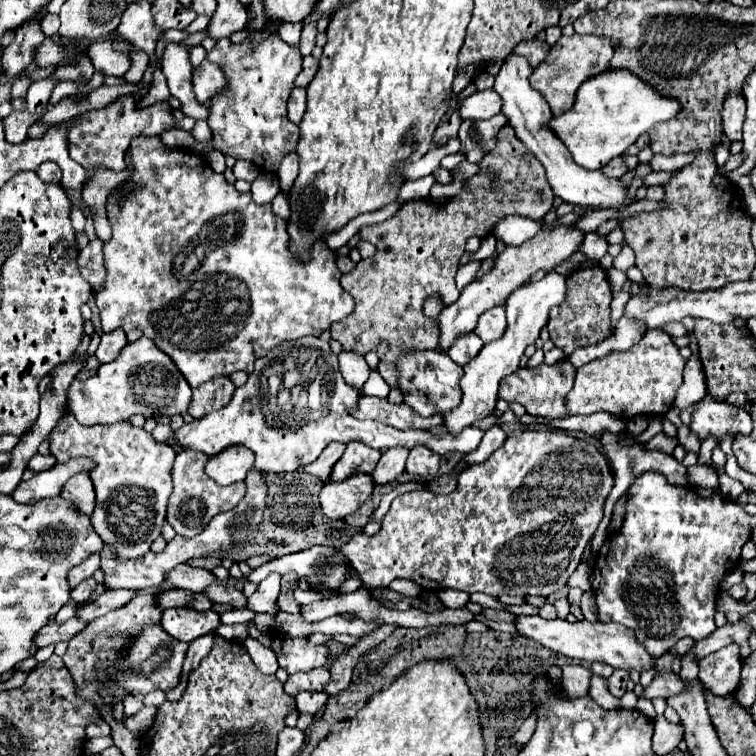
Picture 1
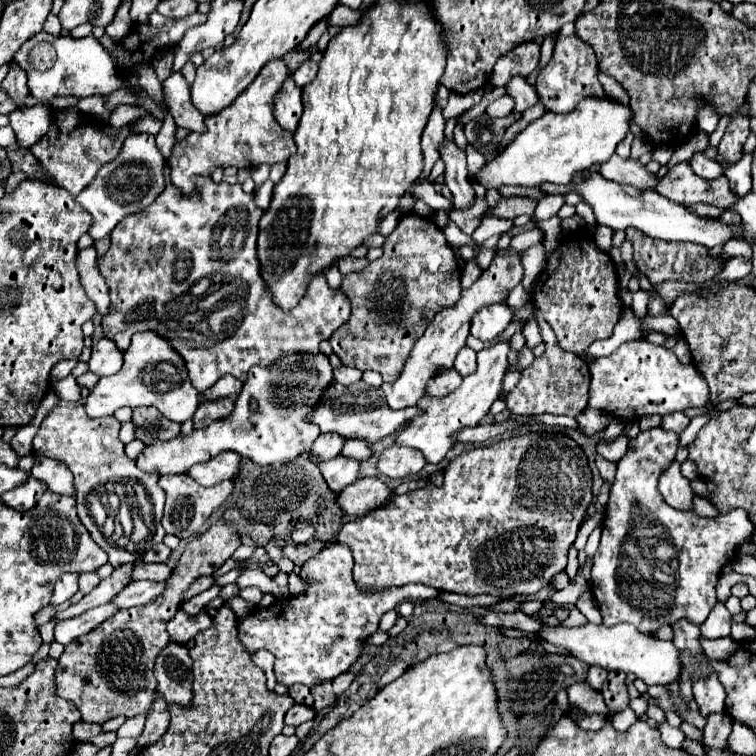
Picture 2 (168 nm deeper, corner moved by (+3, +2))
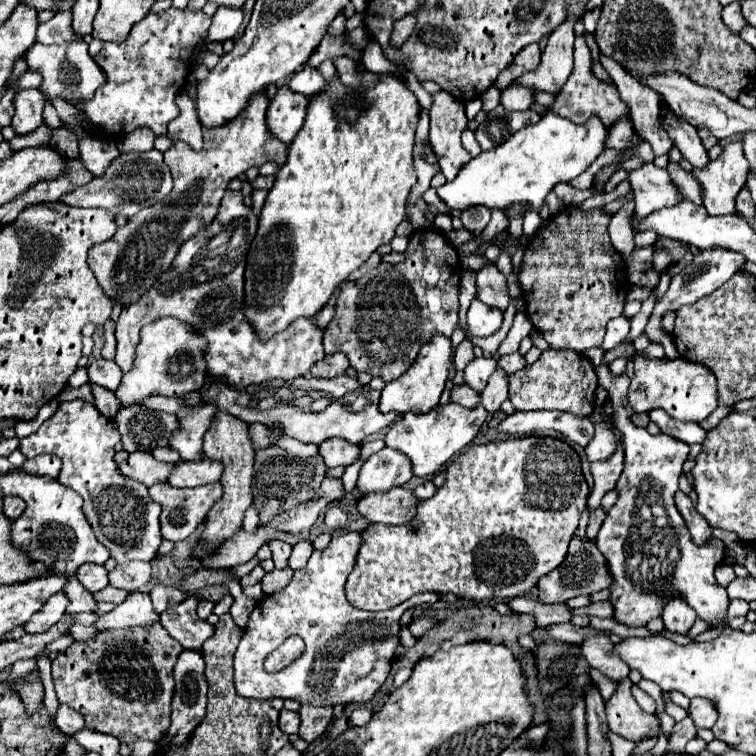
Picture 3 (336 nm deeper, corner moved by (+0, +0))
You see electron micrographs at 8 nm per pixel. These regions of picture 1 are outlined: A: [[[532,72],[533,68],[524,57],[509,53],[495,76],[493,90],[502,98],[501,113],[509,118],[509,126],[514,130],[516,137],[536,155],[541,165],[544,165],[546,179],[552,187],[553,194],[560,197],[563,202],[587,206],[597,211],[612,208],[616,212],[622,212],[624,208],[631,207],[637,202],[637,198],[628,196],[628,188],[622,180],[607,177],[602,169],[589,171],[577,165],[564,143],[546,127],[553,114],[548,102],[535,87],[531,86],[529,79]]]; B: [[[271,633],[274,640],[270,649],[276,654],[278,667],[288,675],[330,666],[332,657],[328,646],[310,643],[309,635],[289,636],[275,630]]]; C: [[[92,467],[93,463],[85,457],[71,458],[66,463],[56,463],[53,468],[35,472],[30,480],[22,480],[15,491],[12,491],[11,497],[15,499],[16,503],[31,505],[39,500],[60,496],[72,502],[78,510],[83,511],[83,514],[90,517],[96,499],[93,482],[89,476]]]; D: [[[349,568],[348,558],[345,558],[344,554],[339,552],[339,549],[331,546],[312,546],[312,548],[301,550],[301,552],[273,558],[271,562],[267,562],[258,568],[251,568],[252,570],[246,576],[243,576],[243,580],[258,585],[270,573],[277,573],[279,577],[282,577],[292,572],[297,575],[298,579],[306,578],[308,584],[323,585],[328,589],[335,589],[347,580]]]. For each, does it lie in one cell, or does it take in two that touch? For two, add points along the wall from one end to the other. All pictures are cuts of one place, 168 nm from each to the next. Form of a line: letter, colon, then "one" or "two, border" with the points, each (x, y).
A: one
B: one
C: two, border (88, 474), (82, 471), (73, 474), (61, 487), (60, 495)
D: one

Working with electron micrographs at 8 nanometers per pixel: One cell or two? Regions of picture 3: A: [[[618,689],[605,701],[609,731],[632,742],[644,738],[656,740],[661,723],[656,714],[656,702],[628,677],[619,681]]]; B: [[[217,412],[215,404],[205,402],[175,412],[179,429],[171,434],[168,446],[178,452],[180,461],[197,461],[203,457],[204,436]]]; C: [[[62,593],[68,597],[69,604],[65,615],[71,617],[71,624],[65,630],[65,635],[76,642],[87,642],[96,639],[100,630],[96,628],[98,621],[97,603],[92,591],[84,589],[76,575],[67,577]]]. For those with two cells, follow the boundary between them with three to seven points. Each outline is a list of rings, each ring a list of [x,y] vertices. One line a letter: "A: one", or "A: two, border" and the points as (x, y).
A: two, border (633, 684), (630, 690), (635, 701), (647, 713), (649, 712), (654, 715)
B: one
C: one

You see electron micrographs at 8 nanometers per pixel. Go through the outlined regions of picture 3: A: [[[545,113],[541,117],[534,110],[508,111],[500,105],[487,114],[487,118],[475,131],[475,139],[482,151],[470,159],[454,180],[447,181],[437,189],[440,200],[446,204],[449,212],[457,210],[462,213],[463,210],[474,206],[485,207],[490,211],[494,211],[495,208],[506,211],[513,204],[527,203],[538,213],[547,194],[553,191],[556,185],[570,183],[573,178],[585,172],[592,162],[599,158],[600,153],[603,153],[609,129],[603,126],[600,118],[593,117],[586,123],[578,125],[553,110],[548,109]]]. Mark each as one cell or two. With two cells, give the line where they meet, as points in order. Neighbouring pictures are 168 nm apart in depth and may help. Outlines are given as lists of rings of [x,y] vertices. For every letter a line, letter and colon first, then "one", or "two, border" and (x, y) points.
A: two, border (541, 117), (538, 121), (521, 127), (490, 149), (482, 151)

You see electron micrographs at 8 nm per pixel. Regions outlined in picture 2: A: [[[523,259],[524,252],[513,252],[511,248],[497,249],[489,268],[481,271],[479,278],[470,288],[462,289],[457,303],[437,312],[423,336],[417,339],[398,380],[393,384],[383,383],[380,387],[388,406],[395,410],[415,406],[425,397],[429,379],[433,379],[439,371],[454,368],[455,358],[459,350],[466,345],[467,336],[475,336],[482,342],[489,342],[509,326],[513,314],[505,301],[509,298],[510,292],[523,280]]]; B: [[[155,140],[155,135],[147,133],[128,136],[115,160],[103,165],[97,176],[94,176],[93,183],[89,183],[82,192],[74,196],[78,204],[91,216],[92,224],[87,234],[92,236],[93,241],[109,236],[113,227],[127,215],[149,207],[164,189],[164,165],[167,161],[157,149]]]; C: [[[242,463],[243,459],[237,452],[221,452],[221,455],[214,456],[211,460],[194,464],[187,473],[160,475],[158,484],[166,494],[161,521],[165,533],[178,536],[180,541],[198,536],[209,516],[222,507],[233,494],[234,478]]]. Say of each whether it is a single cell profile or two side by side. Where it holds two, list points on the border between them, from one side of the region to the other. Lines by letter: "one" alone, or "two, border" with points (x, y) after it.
A: two, border (504, 304), (501, 302), (492, 303), (482, 307), (470, 321), (470, 334)
B: one
C: two, border (186, 473), (205, 486), (233, 479)

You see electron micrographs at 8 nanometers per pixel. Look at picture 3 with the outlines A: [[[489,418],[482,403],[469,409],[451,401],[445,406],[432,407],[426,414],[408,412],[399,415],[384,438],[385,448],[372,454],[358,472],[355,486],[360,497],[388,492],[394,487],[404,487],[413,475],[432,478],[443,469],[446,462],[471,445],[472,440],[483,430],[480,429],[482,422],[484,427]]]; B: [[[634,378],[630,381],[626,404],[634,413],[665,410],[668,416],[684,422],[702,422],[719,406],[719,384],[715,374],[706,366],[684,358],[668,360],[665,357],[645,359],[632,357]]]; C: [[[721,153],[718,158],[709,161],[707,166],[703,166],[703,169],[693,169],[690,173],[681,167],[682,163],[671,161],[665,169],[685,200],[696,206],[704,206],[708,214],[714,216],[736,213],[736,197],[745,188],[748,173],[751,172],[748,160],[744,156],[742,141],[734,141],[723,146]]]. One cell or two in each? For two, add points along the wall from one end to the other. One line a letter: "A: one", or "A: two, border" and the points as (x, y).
A: two, border (385, 447), (397, 449), (405, 455), (411, 464), (412, 475)
B: one
C: two, border (691, 172), (699, 186), (701, 203), (703, 205)

